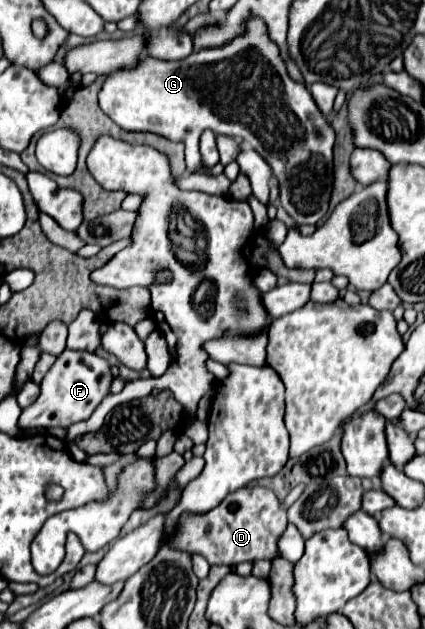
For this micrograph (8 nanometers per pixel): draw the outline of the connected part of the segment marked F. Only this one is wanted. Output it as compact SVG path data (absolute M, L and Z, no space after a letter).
M63 350L63 354L57 356L51 370L41 380L41 396L29 406L21 410L19 416L19 430L31 430L31 428L69 428L75 422L81 422L91 416L95 406L107 396L109 384L113 376L109 370L109 364L91 352L77 352L77 350Z

